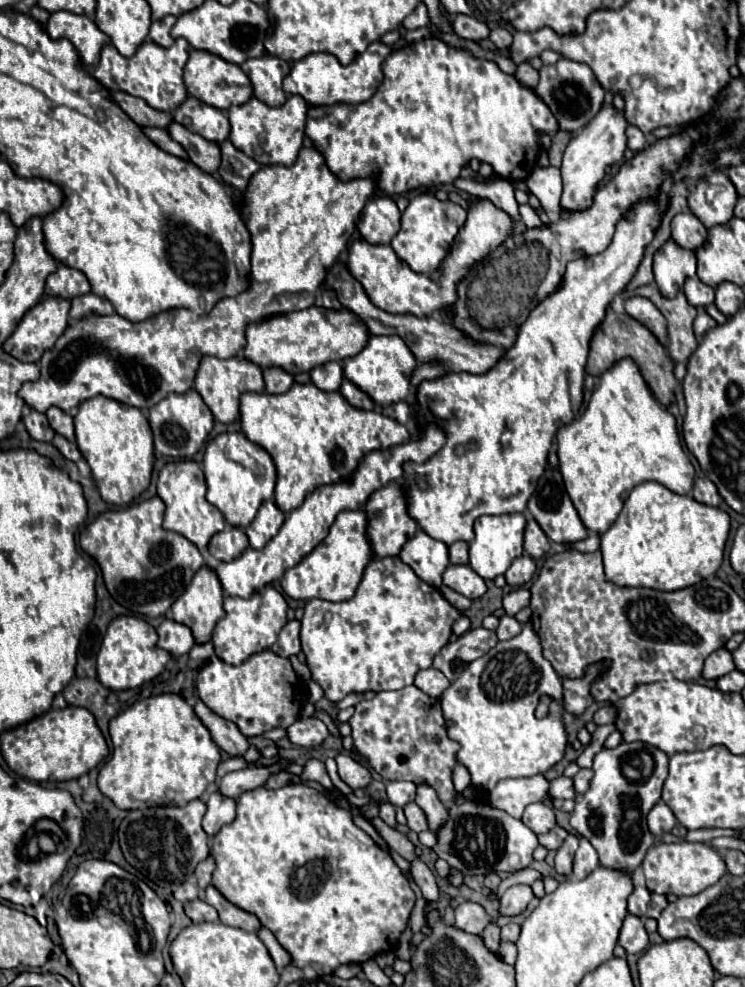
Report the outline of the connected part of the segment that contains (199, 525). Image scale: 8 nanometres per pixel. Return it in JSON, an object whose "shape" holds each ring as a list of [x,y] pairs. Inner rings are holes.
{"shape":[[[179,460],[179,462],[165,464],[165,468],[161,470],[159,480],[157,480],[157,494],[167,506],[165,518],[163,518],[163,528],[185,536],[199,550],[205,550],[205,544],[209,544],[209,538],[225,528],[225,518],[205,498],[207,484],[205,484],[203,470],[199,468],[197,462]]]}

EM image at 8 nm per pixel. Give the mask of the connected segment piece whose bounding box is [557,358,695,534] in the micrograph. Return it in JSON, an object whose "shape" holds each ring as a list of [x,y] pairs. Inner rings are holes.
{"shape":[[[623,358],[607,370],[587,410],[557,430],[557,454],[559,470],[575,510],[587,530],[599,534],[617,520],[629,492],[637,484],[653,480],[677,494],[689,494],[695,480],[695,468],[683,452],[673,414],[657,402],[631,358]]]}

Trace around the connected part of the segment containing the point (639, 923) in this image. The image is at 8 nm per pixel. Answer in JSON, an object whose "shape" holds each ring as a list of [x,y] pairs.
{"shape":[[[627,914],[619,932],[619,944],[627,950],[627,954],[641,954],[647,948],[649,940],[647,940],[645,924],[639,916]]]}

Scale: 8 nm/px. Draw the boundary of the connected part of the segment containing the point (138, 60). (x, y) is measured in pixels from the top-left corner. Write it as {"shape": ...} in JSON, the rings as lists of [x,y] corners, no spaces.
{"shape":[[[177,38],[173,46],[161,48],[153,42],[143,42],[137,52],[131,58],[125,58],[117,52],[115,46],[107,44],[105,50],[101,50],[101,60],[93,70],[93,76],[105,84],[111,92],[127,92],[131,96],[143,98],[151,108],[161,112],[175,112],[185,100],[187,100],[187,88],[183,82],[183,68],[187,64],[191,46],[185,42],[185,38]]]}

